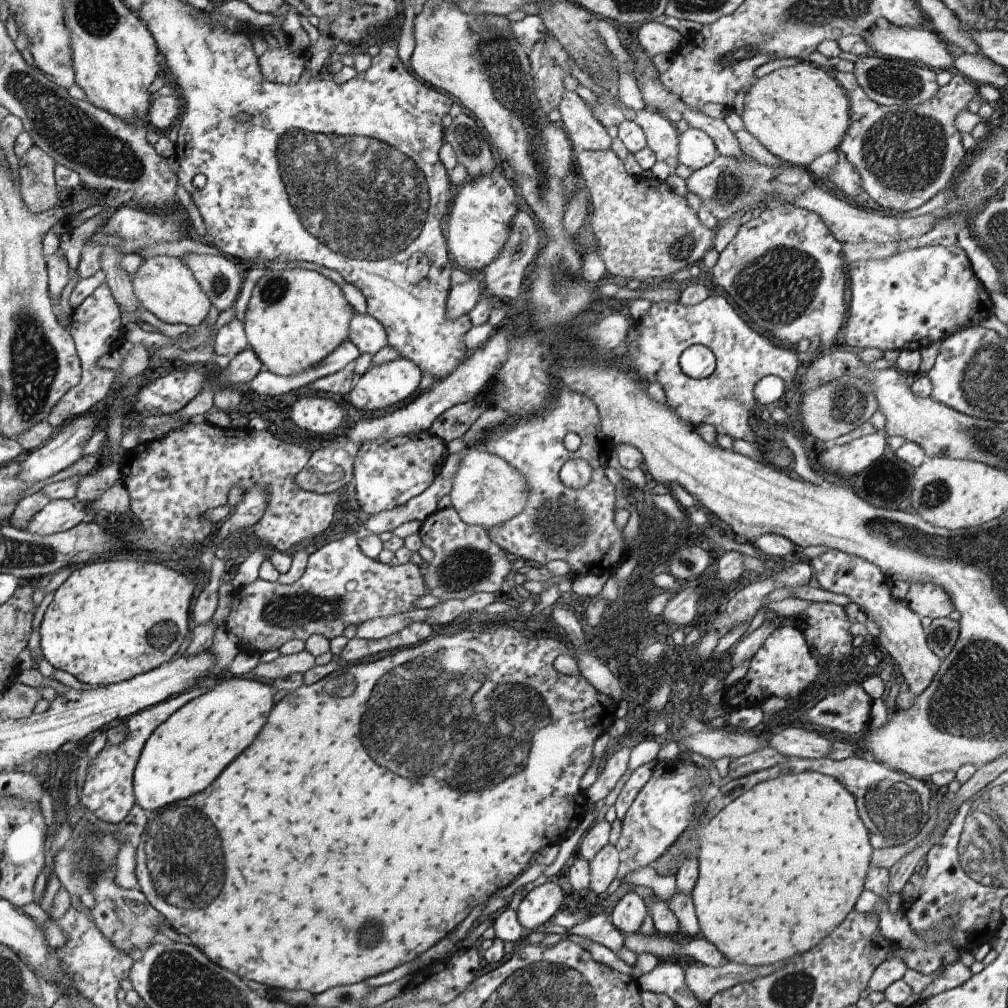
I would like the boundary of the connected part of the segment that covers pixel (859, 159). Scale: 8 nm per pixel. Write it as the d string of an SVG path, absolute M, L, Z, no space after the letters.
M832 71L831 75L844 88L850 104L850 126L839 144L838 152L858 171L863 189L874 202L878 202L882 208L894 209L896 213L908 212L952 186L967 151L962 145L962 133L956 128L955 120L962 110L968 110L970 101L979 95L979 84L954 72L952 80L946 86L940 86L936 96L926 102L912 106L886 106L874 103L860 88L853 73Z

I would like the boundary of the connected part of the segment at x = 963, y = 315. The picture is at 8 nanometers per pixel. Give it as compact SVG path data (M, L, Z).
M929 245L918 249L908 249L902 253L896 253L890 258L878 259L877 261L854 262L846 268L850 282L852 282L852 286L850 286L850 292L852 292L850 316L847 318L848 324L846 324L846 332L844 332L845 341L848 346L856 346L856 348L864 349L878 349L882 352L886 350L922 348L923 346L926 347L930 344L934 344L934 342L943 341L950 335L959 333L968 327L979 326L979 322L984 322L986 318L994 314L990 293L985 289L982 281L974 274L966 251L958 245L950 245L949 247L944 247L943 245Z

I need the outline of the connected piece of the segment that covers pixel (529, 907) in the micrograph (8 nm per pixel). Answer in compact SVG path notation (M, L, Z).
M551 881L530 890L518 906L518 922L528 932L535 931L561 910L564 894L565 891Z

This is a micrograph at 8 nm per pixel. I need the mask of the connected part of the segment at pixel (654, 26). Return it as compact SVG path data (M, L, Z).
M662 19L642 23L637 36L636 40L646 50L650 58L656 54L677 53L678 46L683 40L676 30L662 24Z

